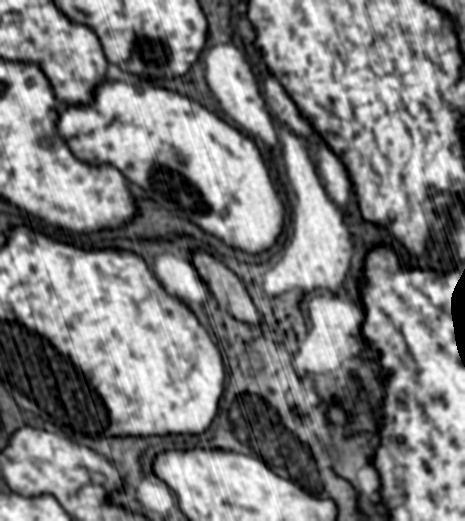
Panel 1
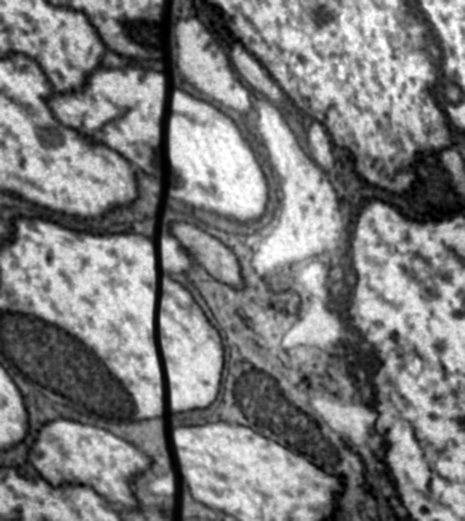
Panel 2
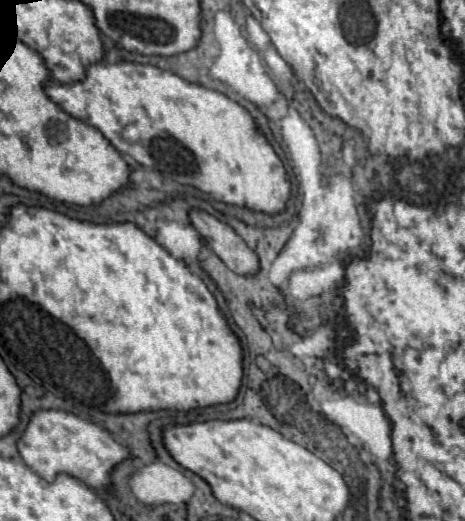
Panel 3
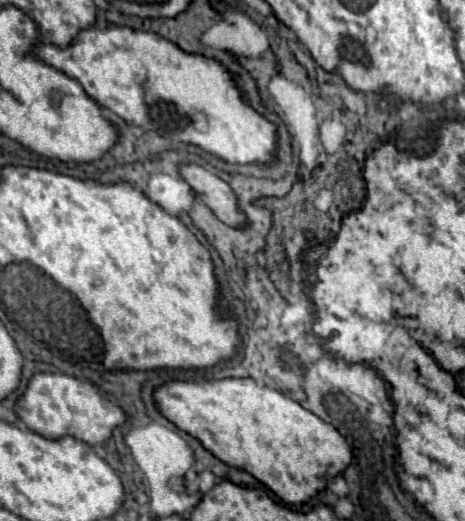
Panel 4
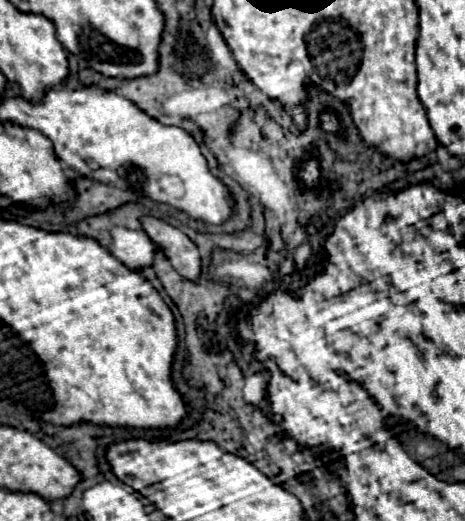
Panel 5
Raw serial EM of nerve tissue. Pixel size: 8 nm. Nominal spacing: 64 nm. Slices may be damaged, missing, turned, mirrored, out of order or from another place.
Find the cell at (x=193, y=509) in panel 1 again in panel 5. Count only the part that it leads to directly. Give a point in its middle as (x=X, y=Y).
(x=216, y=495)

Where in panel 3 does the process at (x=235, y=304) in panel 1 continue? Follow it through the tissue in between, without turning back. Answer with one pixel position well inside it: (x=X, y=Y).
(x=221, y=240)

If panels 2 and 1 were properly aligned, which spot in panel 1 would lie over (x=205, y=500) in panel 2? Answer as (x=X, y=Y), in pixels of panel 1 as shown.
(x=191, y=518)

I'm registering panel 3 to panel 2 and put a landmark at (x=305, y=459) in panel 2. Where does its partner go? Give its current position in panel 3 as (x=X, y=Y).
(x=331, y=464)

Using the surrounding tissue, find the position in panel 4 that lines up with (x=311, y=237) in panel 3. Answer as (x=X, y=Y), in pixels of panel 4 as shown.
(x=314, y=200)

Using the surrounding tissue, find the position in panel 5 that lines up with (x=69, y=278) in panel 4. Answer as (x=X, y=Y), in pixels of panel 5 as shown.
(x=38, y=339)

